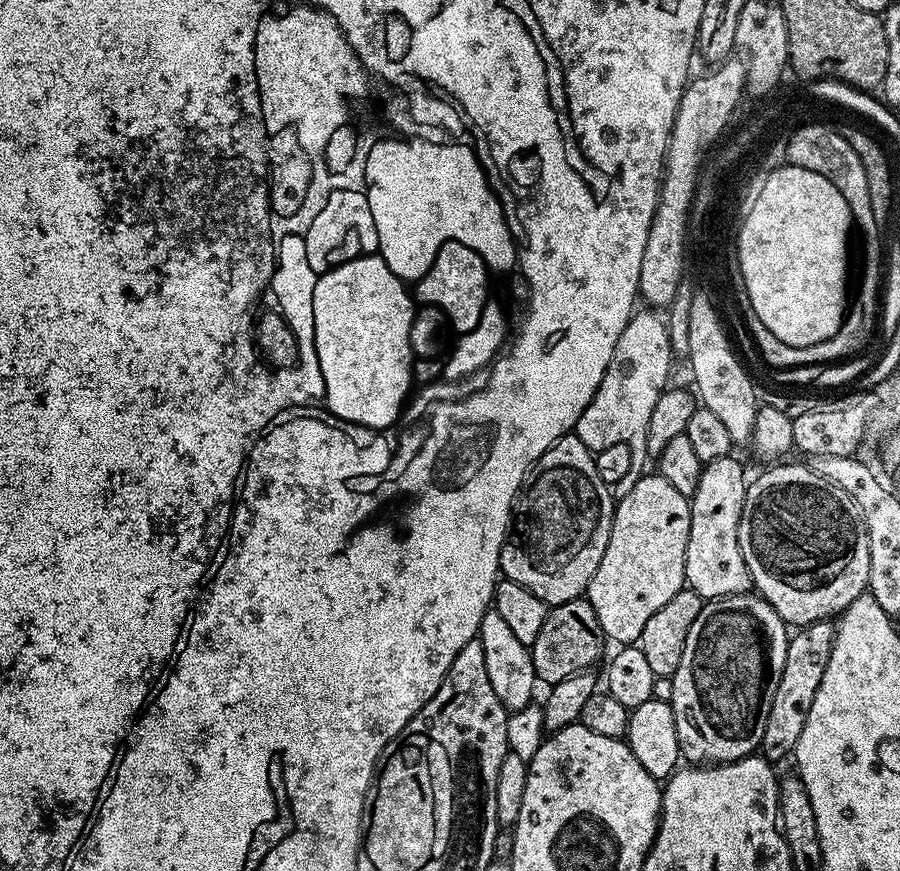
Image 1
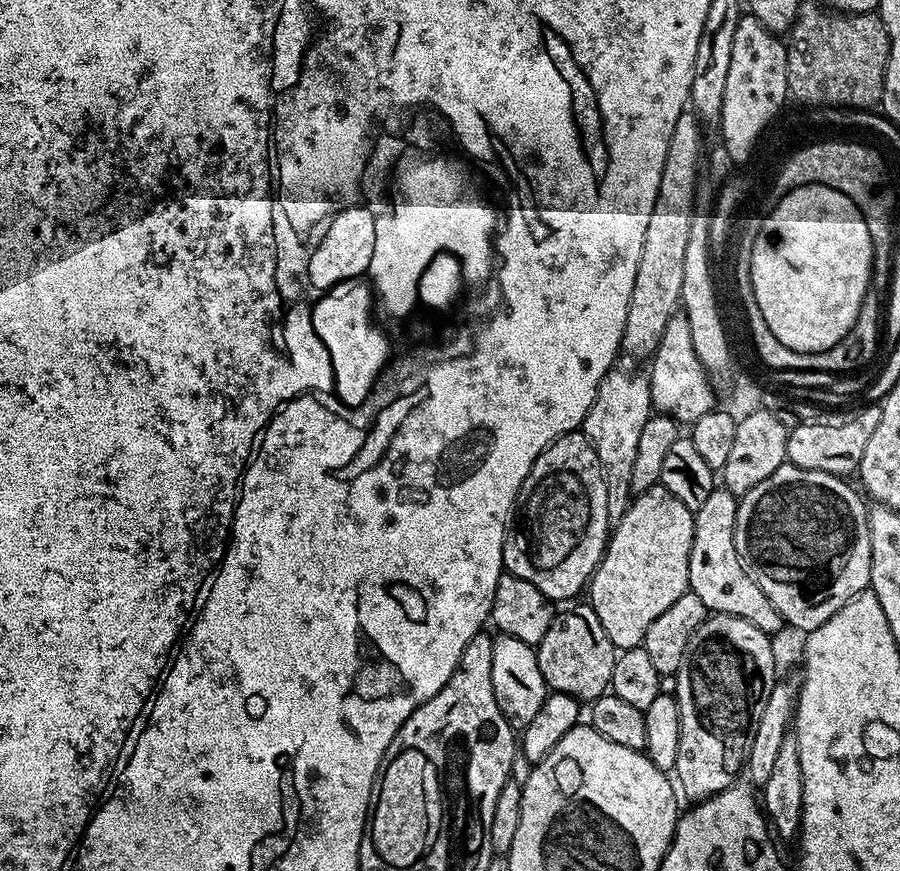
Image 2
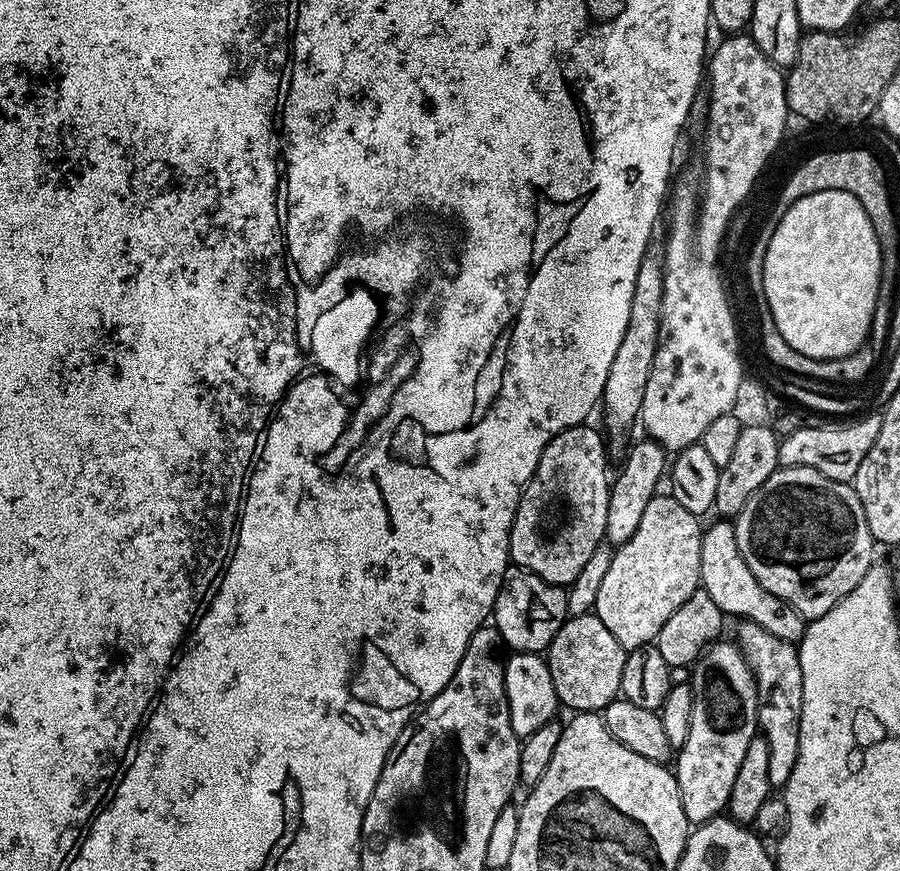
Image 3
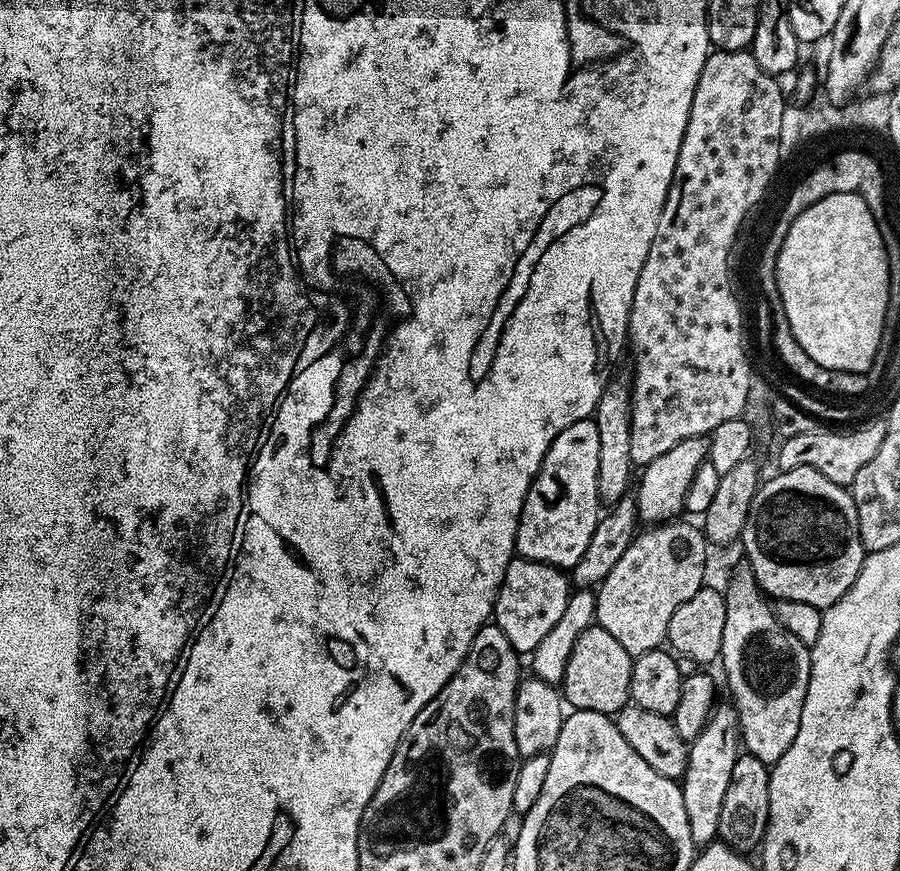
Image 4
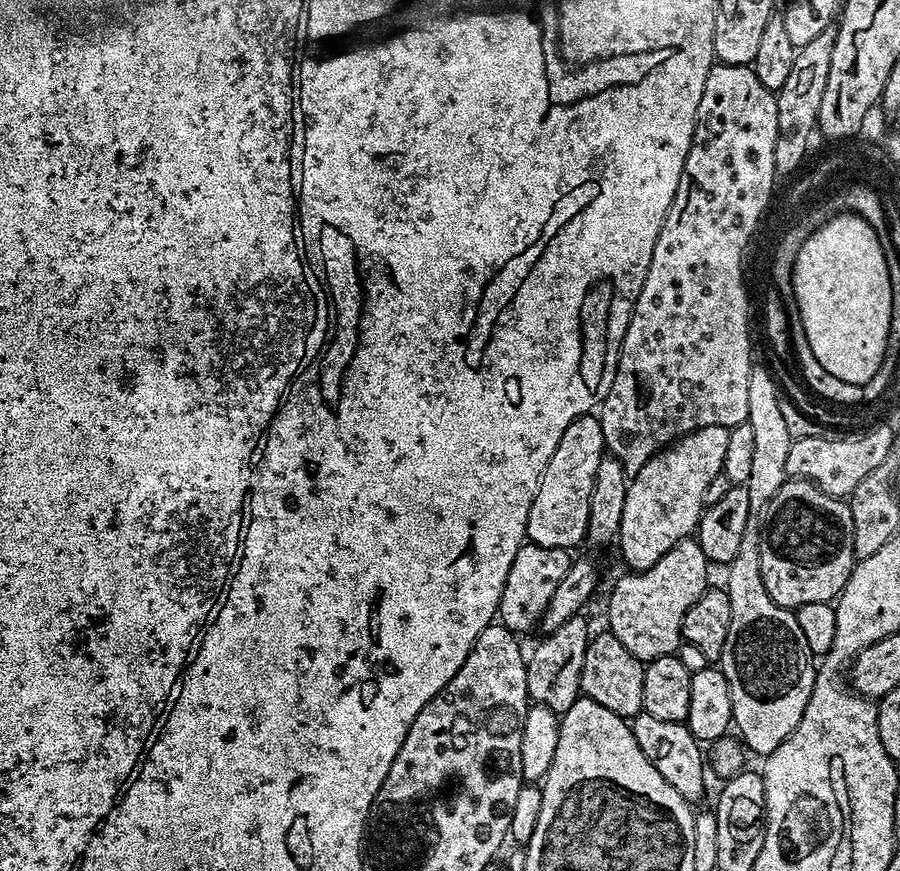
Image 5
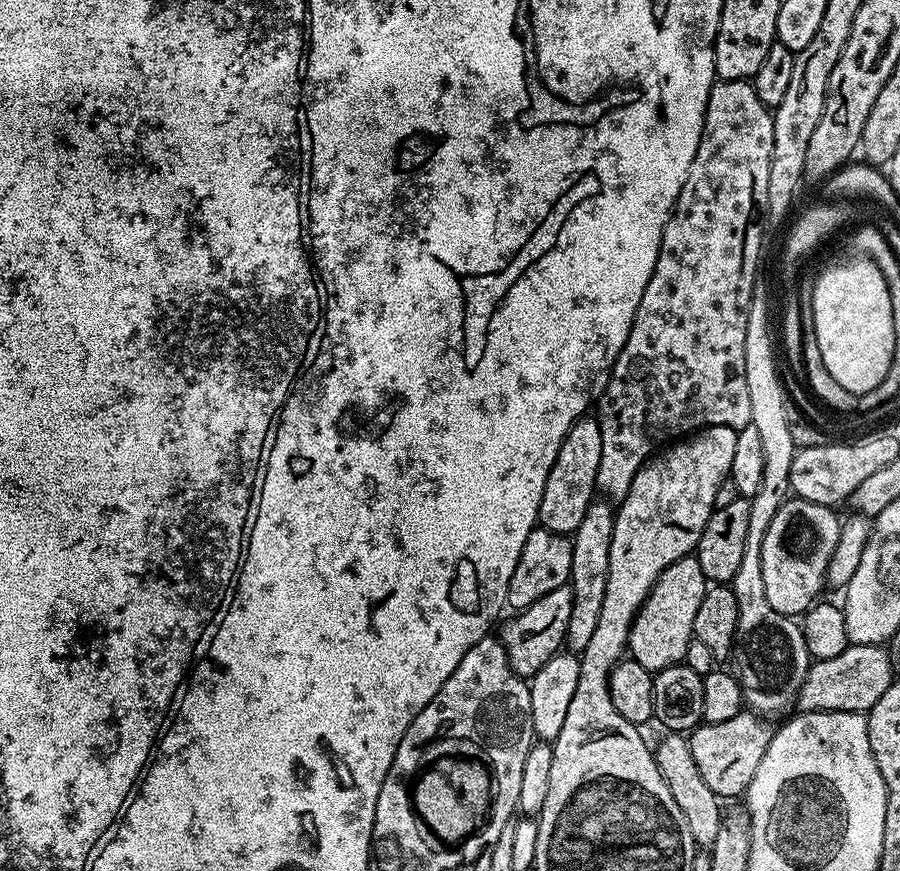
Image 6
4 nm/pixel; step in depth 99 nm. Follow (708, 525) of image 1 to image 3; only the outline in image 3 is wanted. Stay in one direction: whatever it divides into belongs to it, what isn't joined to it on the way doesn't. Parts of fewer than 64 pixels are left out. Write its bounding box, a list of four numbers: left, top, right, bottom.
[700,518,806,645]

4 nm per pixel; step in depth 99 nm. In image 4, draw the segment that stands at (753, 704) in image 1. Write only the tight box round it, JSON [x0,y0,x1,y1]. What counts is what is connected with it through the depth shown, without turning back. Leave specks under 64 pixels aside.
[680,702,741,846]

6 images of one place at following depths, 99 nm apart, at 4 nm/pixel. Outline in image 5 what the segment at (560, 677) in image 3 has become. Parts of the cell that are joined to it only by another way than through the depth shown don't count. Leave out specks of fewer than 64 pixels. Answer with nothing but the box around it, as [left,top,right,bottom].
[580,630,645,718]

